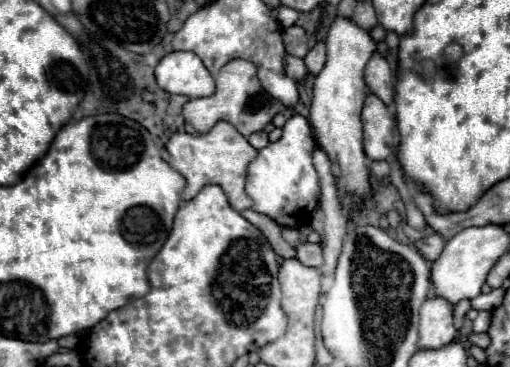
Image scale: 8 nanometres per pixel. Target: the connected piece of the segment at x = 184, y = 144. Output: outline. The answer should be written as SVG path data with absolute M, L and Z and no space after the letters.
M218 122L208 134L192 136L186 132L176 132L166 144L166 150L170 154L170 166L176 168L186 178L186 188L182 192L184 200L192 200L204 186L218 184L228 196L230 206L236 212L244 212L252 206L252 200L248 198L244 190L246 182L246 168L256 158L258 150L248 144L248 140L228 122Z

